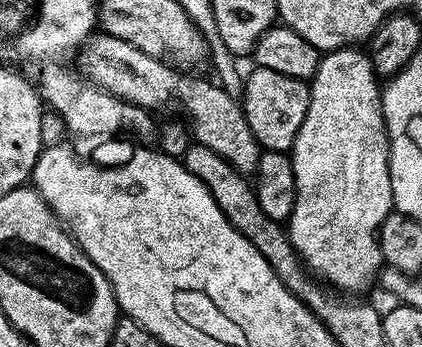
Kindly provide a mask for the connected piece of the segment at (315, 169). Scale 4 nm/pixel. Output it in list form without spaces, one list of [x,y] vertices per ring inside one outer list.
[[[350,46],[327,52],[312,74],[306,121],[302,121],[302,129],[298,129],[298,137],[290,152],[296,200],[292,215],[286,221],[288,239],[305,268],[317,280],[340,293],[360,293],[356,291],[364,291],[371,283],[373,286],[377,282],[384,263],[380,252],[380,226],[384,218],[394,211],[382,87],[376,82],[376,70],[363,50]]]

